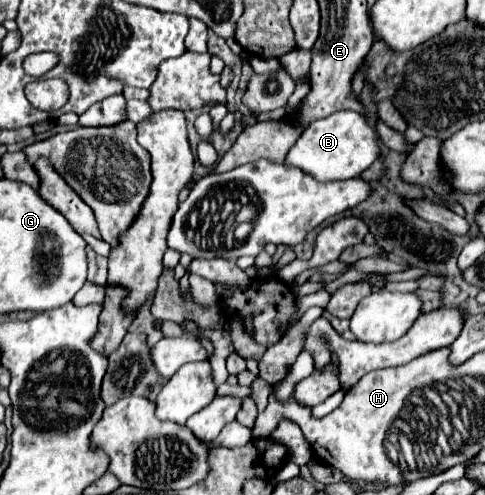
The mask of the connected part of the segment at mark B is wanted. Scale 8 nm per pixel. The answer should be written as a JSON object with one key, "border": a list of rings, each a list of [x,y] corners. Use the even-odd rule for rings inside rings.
{"border":[[[340,110],[308,124],[304,134],[288,152],[286,162],[316,176],[316,180],[320,182],[330,182],[330,180],[358,178],[378,156],[380,146],[374,126],[370,126],[358,112]]]}

